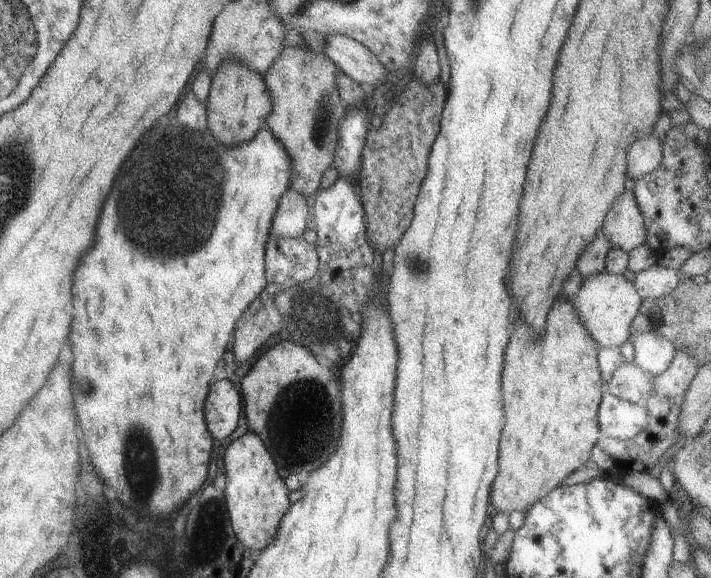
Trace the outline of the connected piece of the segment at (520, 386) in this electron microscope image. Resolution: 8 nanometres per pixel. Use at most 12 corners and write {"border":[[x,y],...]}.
{"border":[[572,301],[515,320],[493,512],[590,463],[598,348]]}

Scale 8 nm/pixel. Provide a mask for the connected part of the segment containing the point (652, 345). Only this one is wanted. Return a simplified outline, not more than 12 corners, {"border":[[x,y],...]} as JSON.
{"border":[[654,330],[631,334],[632,363],[651,376],[675,356]]}

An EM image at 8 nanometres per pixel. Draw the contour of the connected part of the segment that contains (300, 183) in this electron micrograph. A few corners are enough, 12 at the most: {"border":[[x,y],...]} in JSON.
{"border":[[285,45],[262,75],[264,126],[309,199],[332,167],[339,68]]}

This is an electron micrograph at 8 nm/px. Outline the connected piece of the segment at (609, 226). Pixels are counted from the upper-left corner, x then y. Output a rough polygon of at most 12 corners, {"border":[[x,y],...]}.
{"border":[[632,194],[609,208],[600,234],[610,249],[629,253],[645,243]]}

